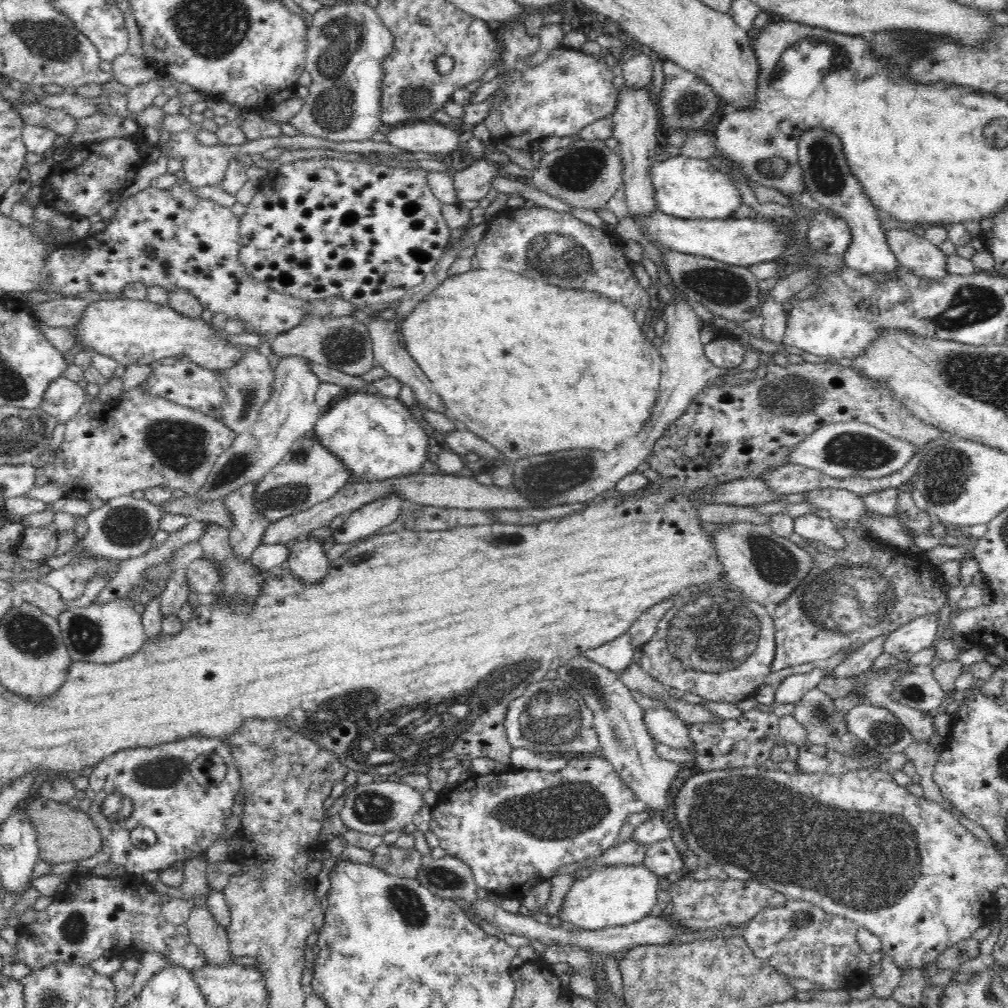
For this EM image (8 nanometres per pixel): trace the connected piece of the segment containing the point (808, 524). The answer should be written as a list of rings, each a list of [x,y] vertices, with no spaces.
[[[812,514],[794,518],[794,532],[809,540],[819,540],[834,550],[846,548],[847,540],[834,526],[832,520]]]

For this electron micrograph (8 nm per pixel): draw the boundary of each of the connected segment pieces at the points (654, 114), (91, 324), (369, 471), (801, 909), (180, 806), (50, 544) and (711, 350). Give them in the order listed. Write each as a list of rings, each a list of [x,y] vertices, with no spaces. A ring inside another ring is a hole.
[[[620,83],[618,92],[618,106],[612,114],[613,138],[619,146],[620,159],[624,161],[624,193],[626,194],[626,205],[633,218],[644,220],[659,211],[656,203],[656,192],[651,180],[651,169],[654,166],[660,145],[656,138],[658,130],[659,110],[655,100],[652,100],[651,89],[648,88],[623,88]]]
[[[126,297],[114,300],[98,300],[90,302],[84,310],[84,316],[72,330],[77,343],[85,348],[90,347],[94,352],[104,356],[114,357],[119,364],[151,364],[152,361],[170,358],[183,354],[196,365],[208,369],[232,368],[242,351],[236,342],[230,342],[228,333],[222,328],[221,332],[205,322],[202,317],[182,315],[166,304],[156,304],[146,300],[132,300]]]
[[[350,393],[341,399],[337,404],[323,411],[322,416],[317,420],[314,430],[314,437],[332,452],[340,457],[346,467],[352,471],[352,476],[363,478],[364,481],[382,481],[426,472],[431,469],[428,464],[428,445],[426,432],[417,421],[417,414],[414,409],[409,409],[396,398],[380,396],[374,393]]]
[[[786,899],[788,899],[788,902],[784,906],[762,908],[752,920],[749,920],[742,927],[740,936],[746,939],[746,943],[748,943],[754,955],[790,979],[806,978],[806,980],[818,984],[821,990],[842,988],[850,992],[871,982],[870,977],[868,977],[868,968],[872,966],[873,962],[870,955],[862,950],[858,939],[856,939],[860,928],[853,920],[828,914],[824,912],[822,907],[818,908],[804,900]]]
[[[190,736],[184,740],[158,744],[152,748],[125,749],[106,756],[99,764],[96,764],[89,775],[89,785],[85,790],[85,796],[90,798],[91,805],[87,813],[94,819],[100,836],[102,837],[102,850],[110,855],[109,860],[114,864],[124,866],[131,874],[146,874],[164,870],[180,860],[190,860],[196,856],[205,854],[211,844],[225,833],[224,820],[232,814],[234,798],[241,790],[241,776],[229,742],[226,739],[204,738],[204,736]],[[200,754],[218,754],[227,765],[227,773],[224,780],[217,785],[202,786],[190,773],[190,765]],[[112,793],[120,793],[132,799],[134,810],[130,818],[121,822],[103,821],[101,806],[103,800]],[[137,826],[151,828],[156,833],[156,842],[146,849],[136,848],[131,844],[129,833]]]
[[[28,526],[24,529],[21,542],[14,548],[14,553],[22,559],[42,561],[46,556],[54,556],[56,550],[58,550],[56,532],[44,527]]]
[[[731,334],[730,337],[712,338],[703,347],[708,359],[718,368],[736,368],[742,364],[746,354],[738,337]]]

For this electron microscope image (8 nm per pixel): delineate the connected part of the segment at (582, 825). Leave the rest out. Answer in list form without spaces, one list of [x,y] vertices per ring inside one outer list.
[[[586,755],[577,758],[571,756],[566,766],[562,770],[557,771],[511,769],[500,771],[498,774],[494,772],[485,777],[483,775],[471,774],[466,780],[459,782],[456,786],[439,794],[436,804],[431,808],[429,830],[439,838],[439,846],[444,848],[447,855],[460,859],[470,866],[472,873],[474,873],[477,886],[480,889],[486,889],[492,892],[499,899],[508,898],[522,901],[522,898],[533,887],[550,880],[550,876],[554,876],[554,871],[558,870],[560,866],[574,864],[574,862],[600,856],[606,849],[612,848],[612,846],[619,842],[619,832],[627,816],[632,813],[644,812],[647,810],[647,807],[647,804],[642,802],[636,796],[636,793],[620,778],[612,763],[605,757],[598,758],[598,756]]]

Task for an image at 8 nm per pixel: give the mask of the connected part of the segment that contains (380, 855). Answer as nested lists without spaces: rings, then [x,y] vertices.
[[[383,842],[373,850],[372,866],[400,878],[414,878],[426,858],[415,847],[400,848]]]

